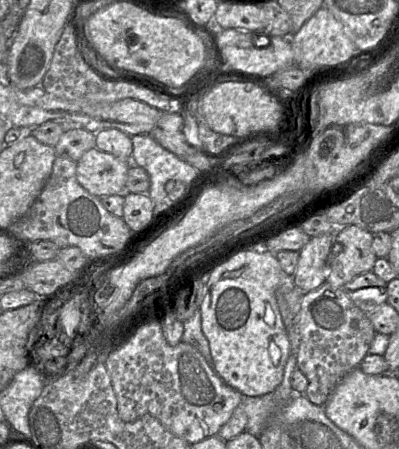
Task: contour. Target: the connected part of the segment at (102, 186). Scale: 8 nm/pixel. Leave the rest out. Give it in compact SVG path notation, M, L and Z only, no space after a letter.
M93 147L77 161L76 178L86 191L96 197L123 193L130 164L131 161L120 160Z

